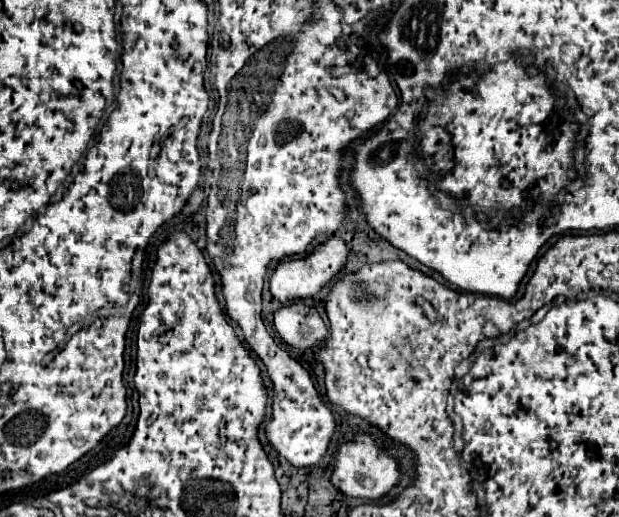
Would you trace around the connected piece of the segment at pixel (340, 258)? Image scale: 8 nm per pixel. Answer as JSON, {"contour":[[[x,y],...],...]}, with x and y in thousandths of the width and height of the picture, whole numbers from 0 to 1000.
{"contour":[[[533,458],[530,466],[507,478],[498,493],[478,497],[478,501],[459,501],[446,513],[446,520],[436,532],[436,563],[443,578],[449,578],[456,590],[472,586],[478,578],[507,574],[520,563],[523,551],[533,551],[533,544],[549,528],[562,497],[562,482],[549,458]]]}

